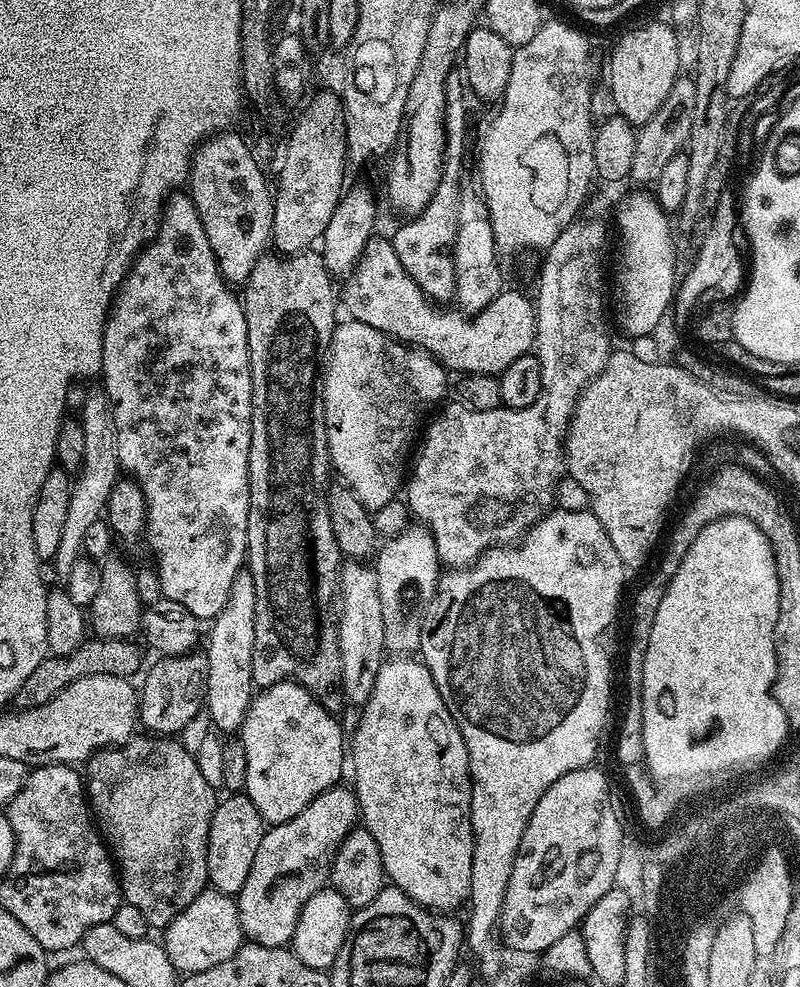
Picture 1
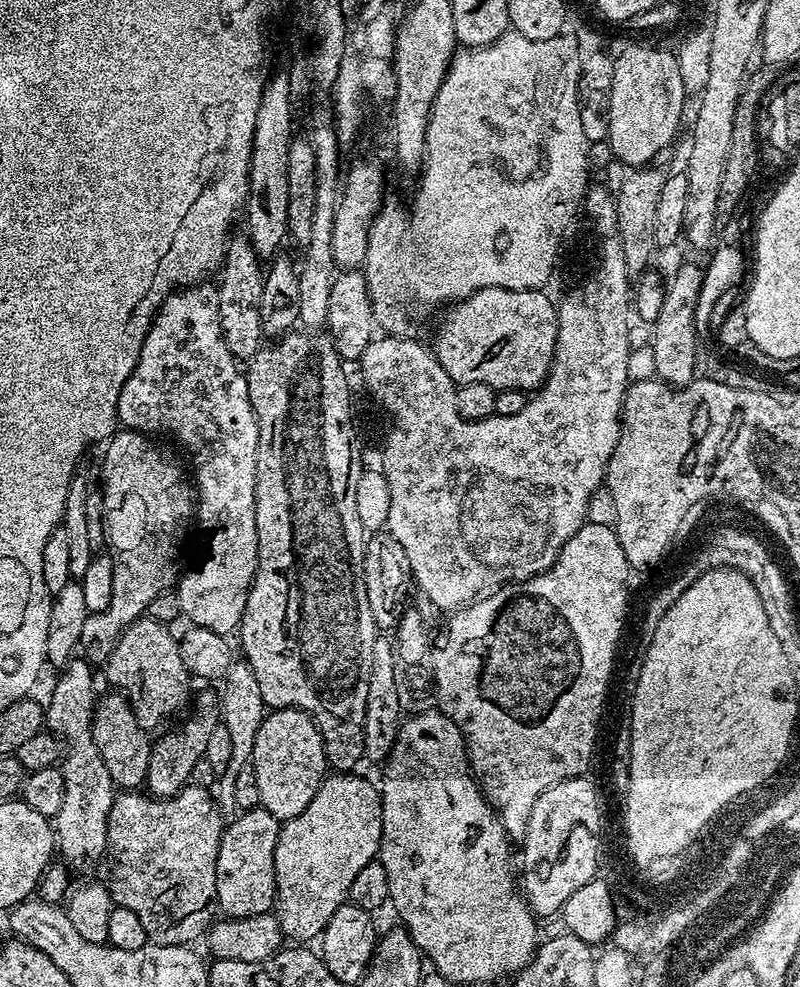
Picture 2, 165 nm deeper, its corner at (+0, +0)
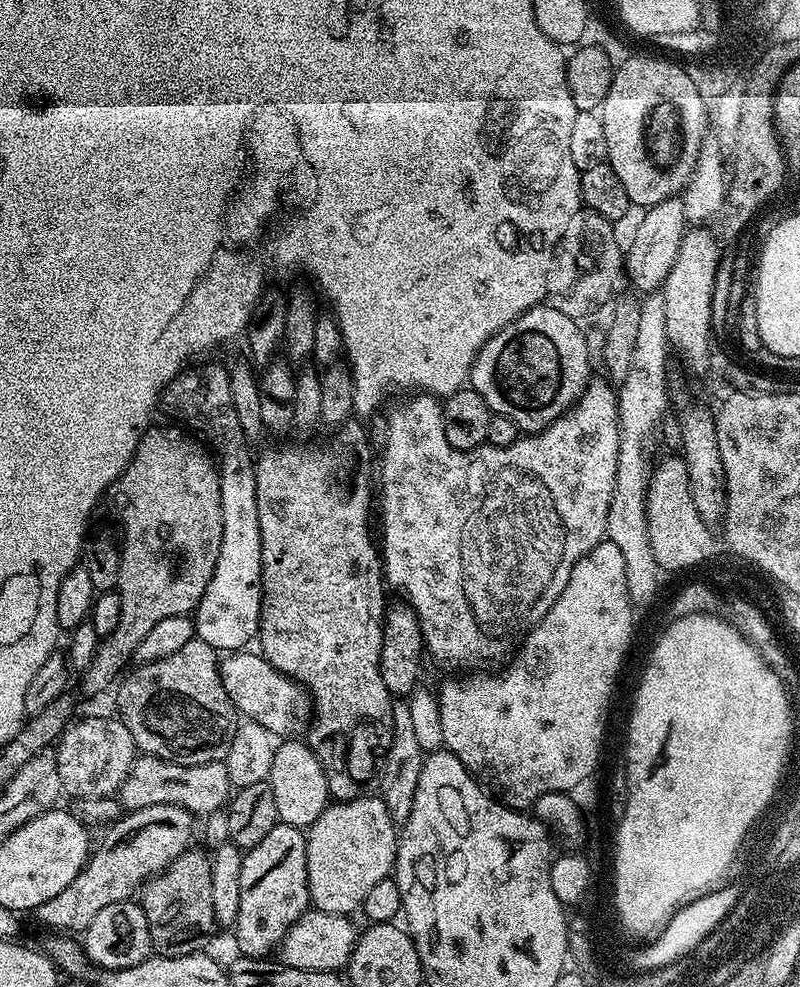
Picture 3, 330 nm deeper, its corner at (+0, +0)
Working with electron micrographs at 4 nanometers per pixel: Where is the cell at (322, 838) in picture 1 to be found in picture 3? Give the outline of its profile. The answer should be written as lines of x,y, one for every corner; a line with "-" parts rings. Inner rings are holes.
369,794
353,800
329,803
324,813
306,829
306,874
308,898
317,912
329,912
351,917
364,906
366,894
378,882
389,879
396,867
398,824
386,810
386,802
379,795

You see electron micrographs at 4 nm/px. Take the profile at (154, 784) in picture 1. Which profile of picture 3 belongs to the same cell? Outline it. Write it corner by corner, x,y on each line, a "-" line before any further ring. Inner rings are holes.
189,847
167,869
145,881
138,892
138,903
150,926
152,947
161,956
188,956
207,949
212,931
217,931
214,902
210,898
212,862
209,853
204,852

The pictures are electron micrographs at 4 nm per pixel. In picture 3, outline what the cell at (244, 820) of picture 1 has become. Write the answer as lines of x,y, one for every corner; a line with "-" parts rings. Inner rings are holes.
279,822
274,826
274,830
270,830
270,834
266,834
266,838
262,838
262,842
258,842
258,846
247,849
244,852
244,861
242,862
242,890
238,898
238,914
234,931
236,931
236,944
240,947
238,950
240,956
251,956
253,958
268,958
279,949
280,943
284,940
284,935
290,930
290,926
294,926
294,922
298,922
298,918
302,913
309,911
310,901
308,898
308,875
306,874
306,836
299,828
295,828
292,824
281,824

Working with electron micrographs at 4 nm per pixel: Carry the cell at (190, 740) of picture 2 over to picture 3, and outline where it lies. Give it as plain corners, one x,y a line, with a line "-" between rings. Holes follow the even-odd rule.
159,803
158,806
143,807
142,810
125,813
114,824
109,825
100,846
93,849
83,873
74,878
74,882
58,894
58,897
50,898
49,902
44,902
36,908
34,916
52,928
51,931
66,934
82,932
88,928
99,910
113,905
114,902
131,899
143,887
145,881
167,869
174,858
187,851
190,844
188,840
192,836
192,820
193,813
170,803

